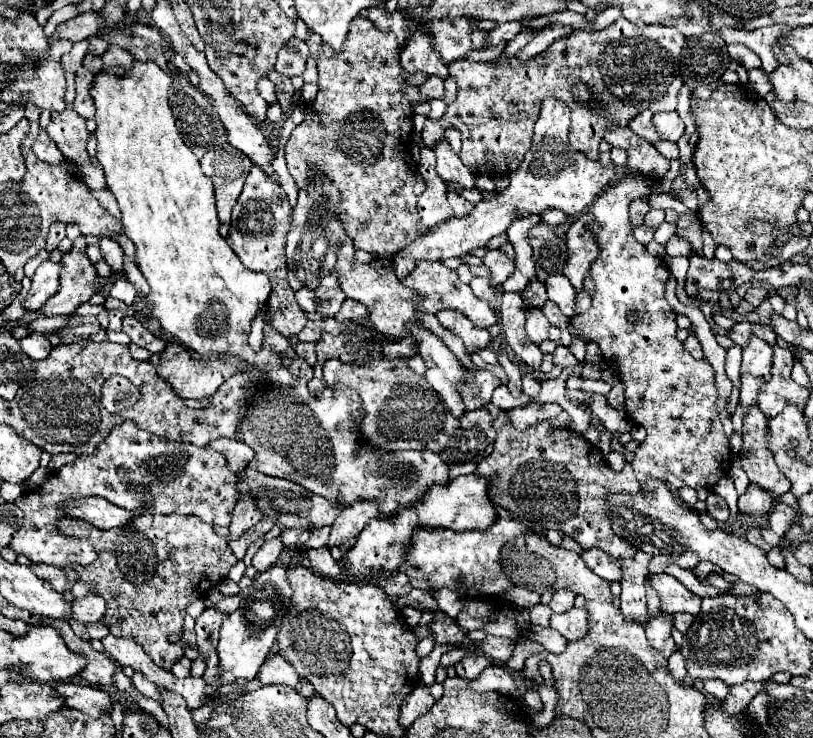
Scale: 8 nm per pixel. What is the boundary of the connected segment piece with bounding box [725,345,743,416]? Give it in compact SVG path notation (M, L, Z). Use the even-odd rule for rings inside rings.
M734 345L727 350L725 371L733 384L732 393L730 396L730 416L735 411L740 394L740 364L742 360L743 348L739 345Z

